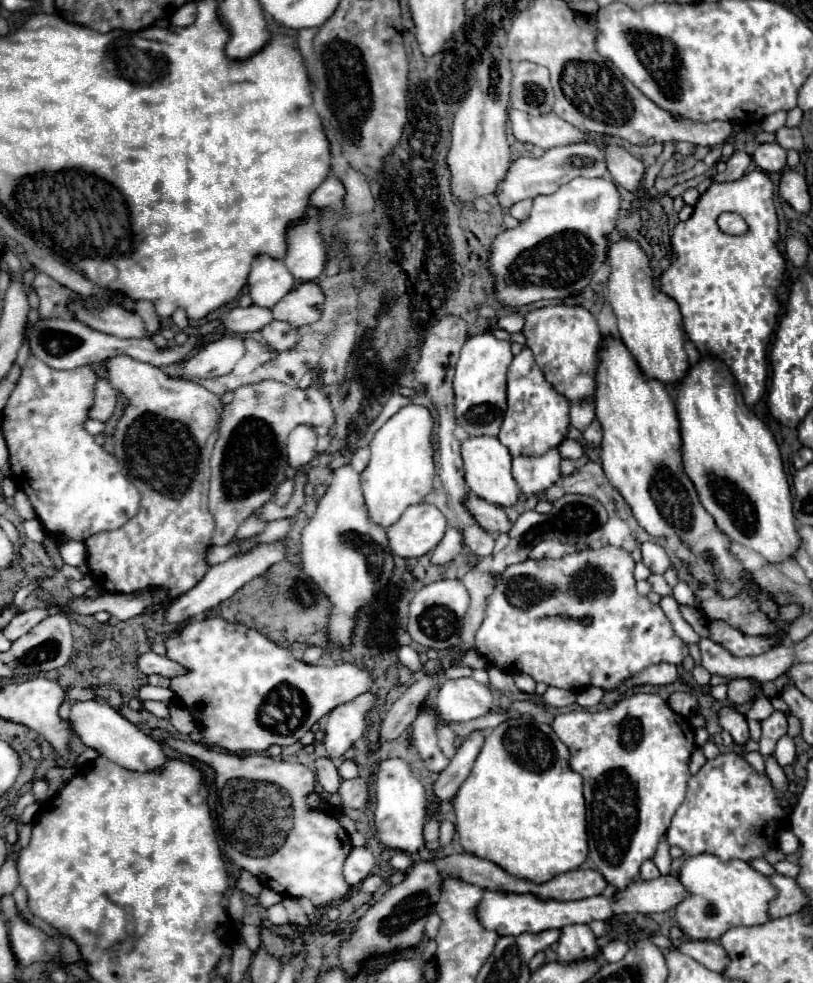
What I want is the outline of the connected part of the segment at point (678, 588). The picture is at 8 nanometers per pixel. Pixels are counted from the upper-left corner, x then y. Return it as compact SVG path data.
M680 580L680 582L674 586L674 598L676 598L680 604L694 606L694 592L692 592L692 588L688 586L688 582L684 582L684 580Z

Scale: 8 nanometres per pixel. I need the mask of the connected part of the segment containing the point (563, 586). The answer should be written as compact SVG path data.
M598 546L558 560L526 560L500 574L496 592L488 598L486 618L476 632L476 650L504 672L524 672L536 682L578 692L588 686L614 688L638 670L668 662L680 666L690 654L688 644L674 634L670 620L658 604L638 594L634 560L616 546Z

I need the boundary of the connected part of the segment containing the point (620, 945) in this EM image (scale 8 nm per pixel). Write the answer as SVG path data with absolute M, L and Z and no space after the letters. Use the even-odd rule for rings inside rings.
M614 940L614 942L610 942L602 949L603 958L608 962L617 962L624 958L626 950L628 950L628 944L626 942Z

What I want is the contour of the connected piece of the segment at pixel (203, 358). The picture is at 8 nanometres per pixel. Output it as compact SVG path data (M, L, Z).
M224 336L218 342L206 344L196 356L180 362L180 378L216 378L228 374L244 356L244 340L240 336Z

